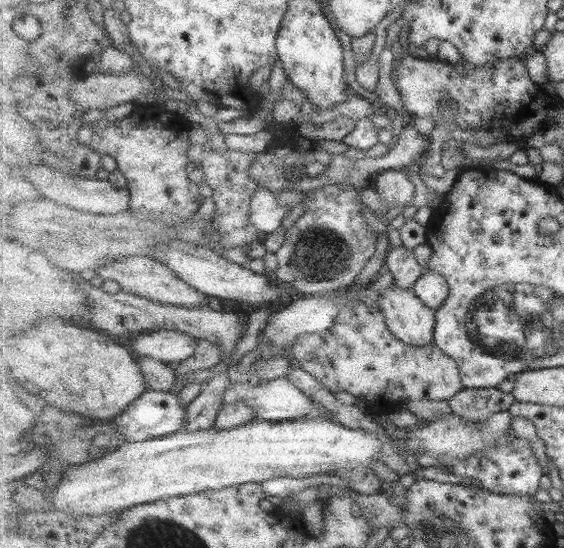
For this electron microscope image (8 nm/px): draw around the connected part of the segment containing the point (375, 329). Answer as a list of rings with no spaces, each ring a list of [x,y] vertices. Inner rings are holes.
[[[361,302],[354,307],[346,308],[346,311],[340,311],[330,329],[301,336],[291,349],[293,357],[299,362],[301,368],[313,375],[334,394],[338,395],[340,391],[346,391],[356,399],[358,397],[366,399],[369,402],[369,414],[389,415],[400,409],[402,403],[416,399],[446,401],[452,399],[465,387],[461,380],[459,363],[446,355],[438,345],[432,342],[424,347],[414,347],[403,343],[390,331],[382,311]]]

